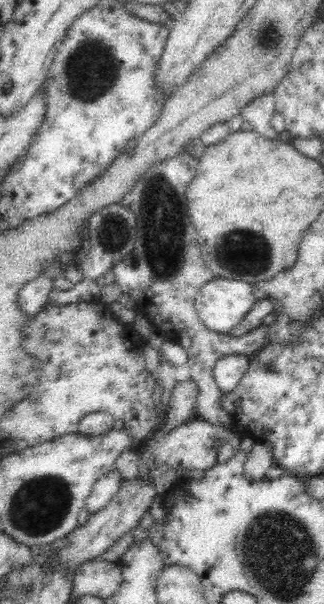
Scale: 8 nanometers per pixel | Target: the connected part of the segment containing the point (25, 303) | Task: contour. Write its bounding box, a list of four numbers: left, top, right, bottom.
[17,275,55,318]

